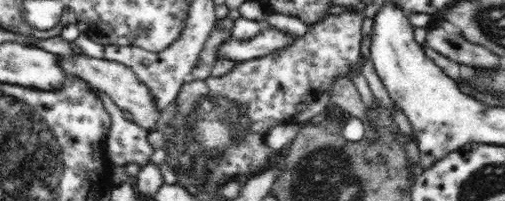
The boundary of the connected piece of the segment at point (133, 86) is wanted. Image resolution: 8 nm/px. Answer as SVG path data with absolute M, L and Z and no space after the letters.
M78 51L74 55L70 55L70 57L59 57L59 55L56 55L56 60L58 60L58 64L60 64L60 68L64 70L64 73L82 78L90 87L112 98L112 101L121 110L132 113L133 121L145 131L155 131L158 123L162 122L161 111L158 110L158 106L154 102L154 96L150 94L150 89L138 79L138 76L127 65L118 61L90 57Z

